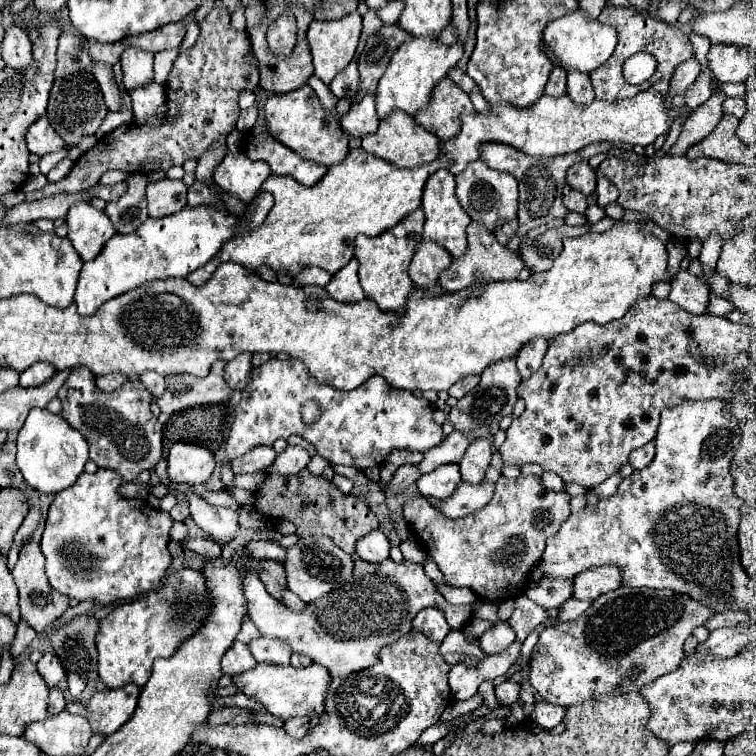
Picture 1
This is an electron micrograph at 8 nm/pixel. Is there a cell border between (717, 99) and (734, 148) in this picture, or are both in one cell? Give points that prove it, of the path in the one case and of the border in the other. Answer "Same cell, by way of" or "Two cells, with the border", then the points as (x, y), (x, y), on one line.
Two cells, with the border (686, 154), (694, 143), (702, 141), (704, 137), (707, 137), (716, 128), (716, 125), (718, 125), (720, 119), (725, 114)

